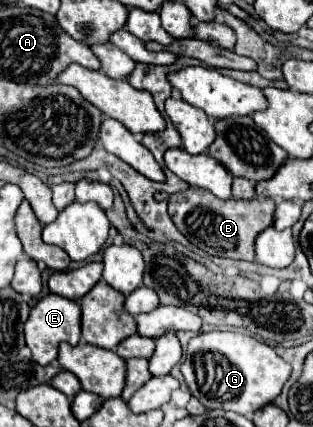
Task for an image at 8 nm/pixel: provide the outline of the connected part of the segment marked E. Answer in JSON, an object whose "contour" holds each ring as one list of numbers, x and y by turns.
{"contour":[[50,293,48,297,40,299,36,307,30,311,28,321,24,323,26,333,26,345,32,351,32,359,40,365,48,365,58,355,58,345,62,341,70,345,78,345,80,341,80,305,76,301,70,301,62,295]]}

